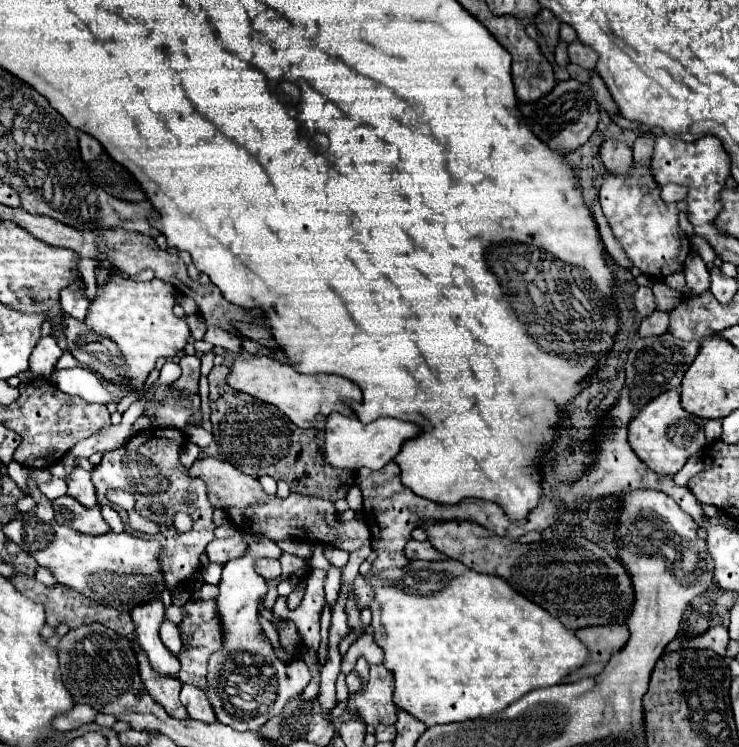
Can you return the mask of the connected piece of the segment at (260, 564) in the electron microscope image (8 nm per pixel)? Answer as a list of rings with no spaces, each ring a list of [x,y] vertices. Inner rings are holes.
[[[257,559],[257,573],[265,579],[281,579],[281,565],[277,559]]]

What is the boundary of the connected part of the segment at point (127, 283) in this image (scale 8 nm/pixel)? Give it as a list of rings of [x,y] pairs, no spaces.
[[[119,275],[111,276],[98,288],[81,323],[63,315],[69,351],[79,363],[93,367],[107,381],[141,389],[147,375],[155,369],[157,359],[175,357],[191,337],[187,321],[173,315],[173,305],[173,285],[161,279],[137,283]]]

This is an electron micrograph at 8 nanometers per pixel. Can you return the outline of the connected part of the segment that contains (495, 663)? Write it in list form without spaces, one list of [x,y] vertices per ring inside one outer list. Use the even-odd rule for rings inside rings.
[[[445,559],[445,561],[409,561],[407,567],[395,567],[395,569],[385,569],[381,571],[381,575],[373,575],[373,565],[369,561],[365,561],[361,565],[361,575],[365,579],[369,579],[369,583],[373,583],[373,593],[375,599],[369,605],[373,619],[371,619],[371,635],[375,639],[375,643],[383,649],[383,665],[393,673],[395,677],[395,705],[403,711],[407,711],[409,715],[413,715],[415,719],[419,719],[421,723],[425,723],[427,727],[439,725],[439,723],[457,723],[457,721],[467,721],[467,719],[475,719],[475,717],[485,717],[485,715],[493,715],[503,711],[507,705],[511,705],[513,701],[517,701],[519,697],[523,697],[525,693],[529,693],[531,689],[545,687],[549,685],[557,685],[561,683],[561,679],[565,679],[569,673],[573,673],[575,669],[579,669],[585,663],[585,647],[583,643],[569,631],[565,629],[557,619],[553,619],[545,609],[537,607],[535,603],[531,603],[529,599],[525,599],[523,595],[519,595],[517,591],[513,591],[509,587],[509,583],[505,583],[505,579],[497,579],[497,575],[481,575],[475,573],[471,569],[467,569],[463,563],[457,563],[453,559]]]

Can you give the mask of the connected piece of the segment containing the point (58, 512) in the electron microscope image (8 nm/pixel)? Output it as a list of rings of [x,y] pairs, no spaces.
[[[69,495],[55,499],[53,507],[55,507],[55,521],[59,525],[69,525],[87,535],[103,535],[111,531],[101,515],[101,507],[87,509]]]

